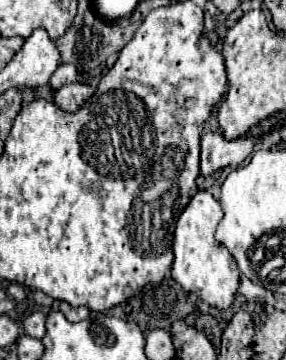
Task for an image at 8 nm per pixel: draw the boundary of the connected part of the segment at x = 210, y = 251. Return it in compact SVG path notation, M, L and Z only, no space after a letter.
M199 190L185 210L179 214L173 234L173 264L171 264L171 276L185 292L195 292L203 302L217 306L217 308L229 308L237 286L239 286L239 268L229 250L215 240L215 228L219 220L223 218L223 210L219 200L213 198L211 192Z

